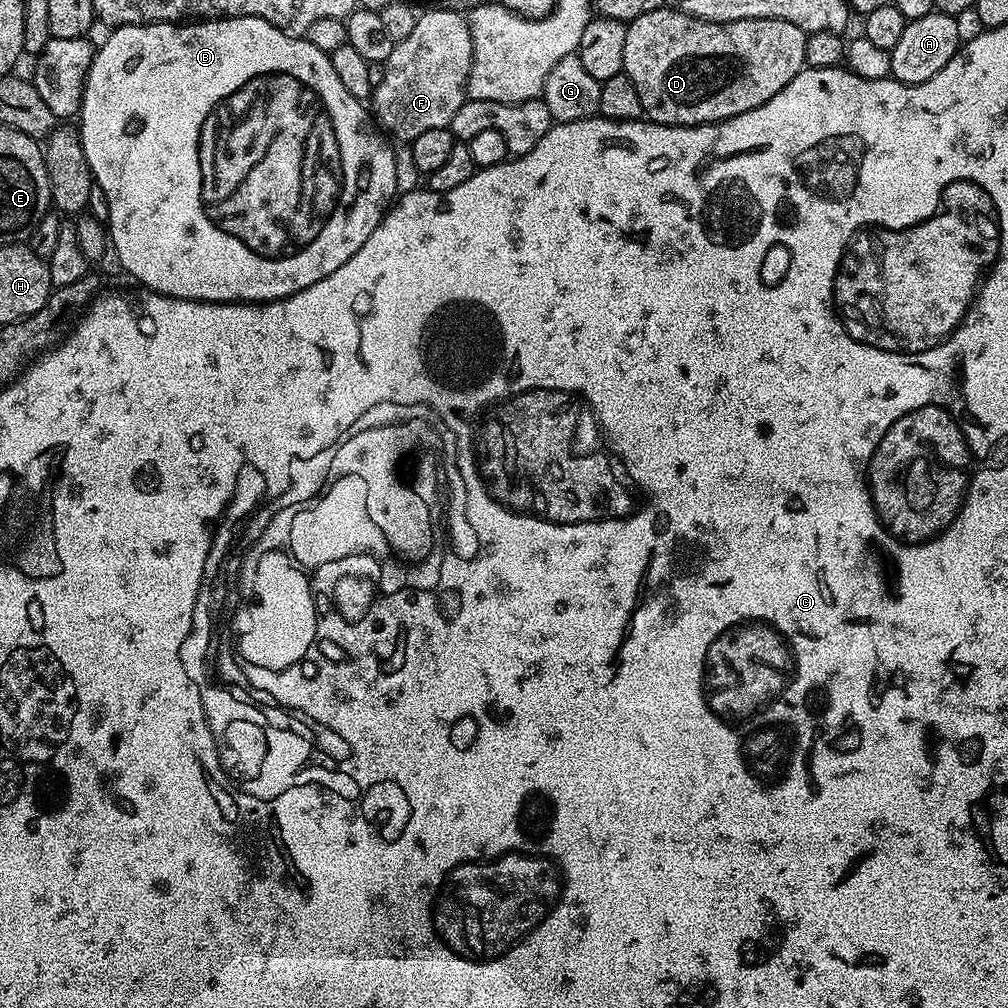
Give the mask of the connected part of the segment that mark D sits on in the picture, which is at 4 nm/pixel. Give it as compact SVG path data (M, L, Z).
M667 6L642 14L628 22L627 26L626 51L622 53L623 75L634 82L638 98L642 98L644 116L654 124L718 124L721 120L746 114L746 110L754 110L770 102L778 90L785 88L806 67L804 59L808 33L794 26L794 22L762 18L715 24L702 22Z

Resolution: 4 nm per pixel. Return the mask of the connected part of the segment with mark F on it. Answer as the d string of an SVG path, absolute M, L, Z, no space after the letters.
M433 6L429 12L421 11L417 15L414 30L410 30L407 38L393 43L390 58L384 61L383 66L385 74L382 82L372 89L370 108L385 133L393 132L400 142L411 142L426 130L448 128L454 114L458 114L464 105L468 75L472 69L472 35L467 19L461 13L439 6Z

